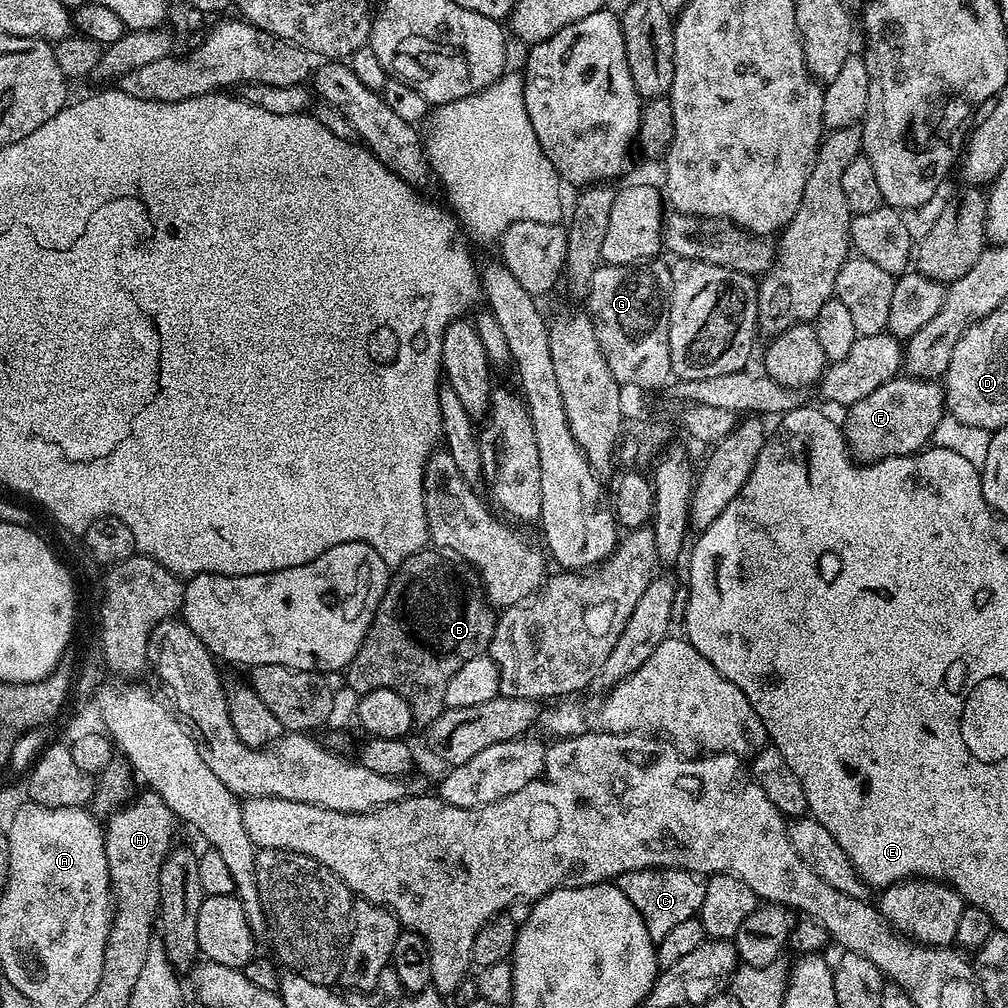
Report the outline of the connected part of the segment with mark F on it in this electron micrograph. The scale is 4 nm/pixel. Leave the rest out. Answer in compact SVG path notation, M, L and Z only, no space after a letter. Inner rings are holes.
M900 374L897 375L896 379L886 382L882 386L878 386L878 390L874 390L874 394L866 394L866 398L862 398L862 402L854 402L847 409L847 412L848 417L842 420L842 431L844 439L848 441L848 450L857 461L875 462L885 460L891 456L915 456L917 452L921 451L933 439L935 428L942 422L946 415L945 385L936 380L917 380L915 376Z

